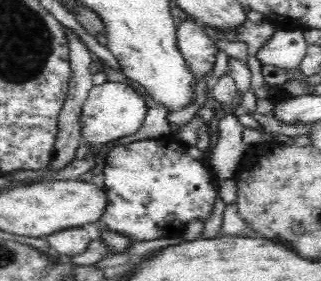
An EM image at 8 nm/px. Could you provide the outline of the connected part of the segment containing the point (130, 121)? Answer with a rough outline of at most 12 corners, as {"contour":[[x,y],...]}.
{"contour":[[127,83],[94,85],[81,111],[97,150],[139,131],[149,108]]}

